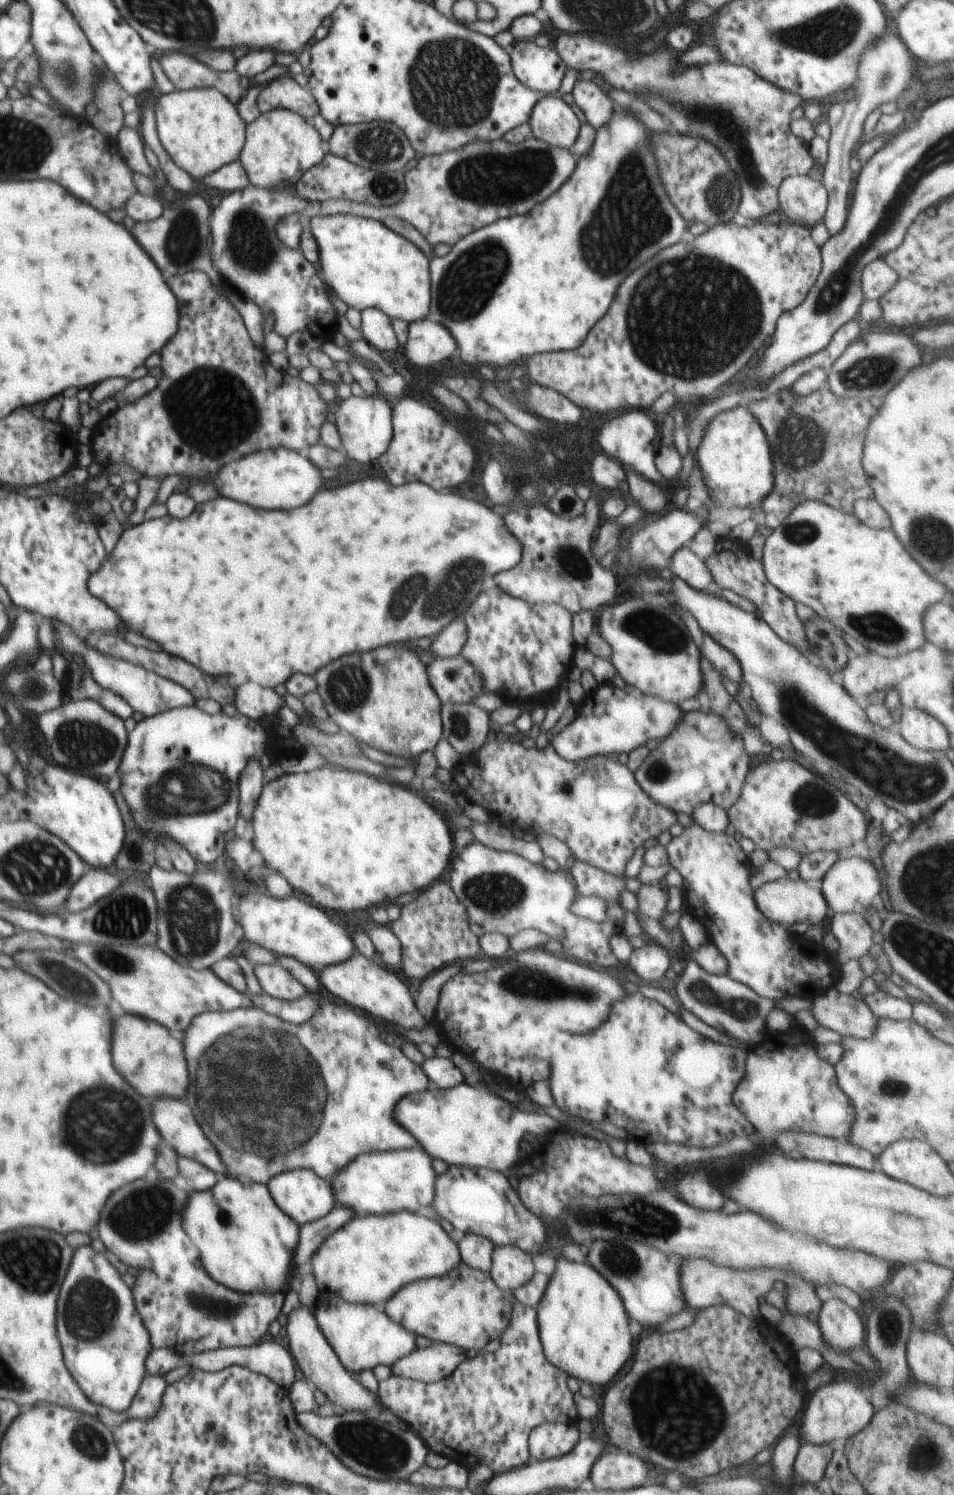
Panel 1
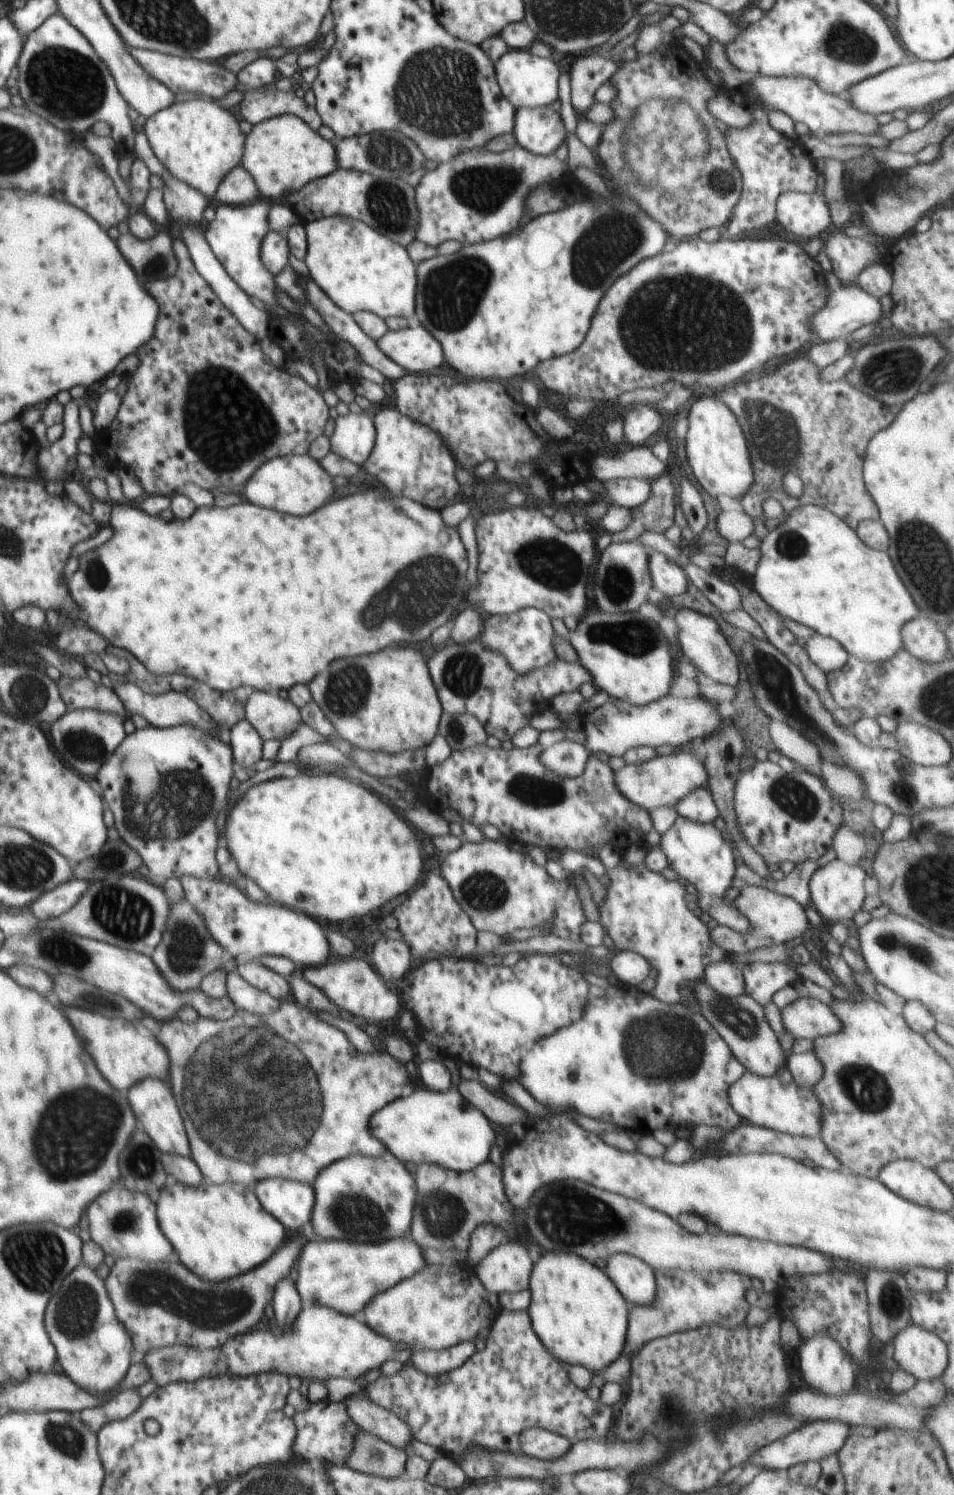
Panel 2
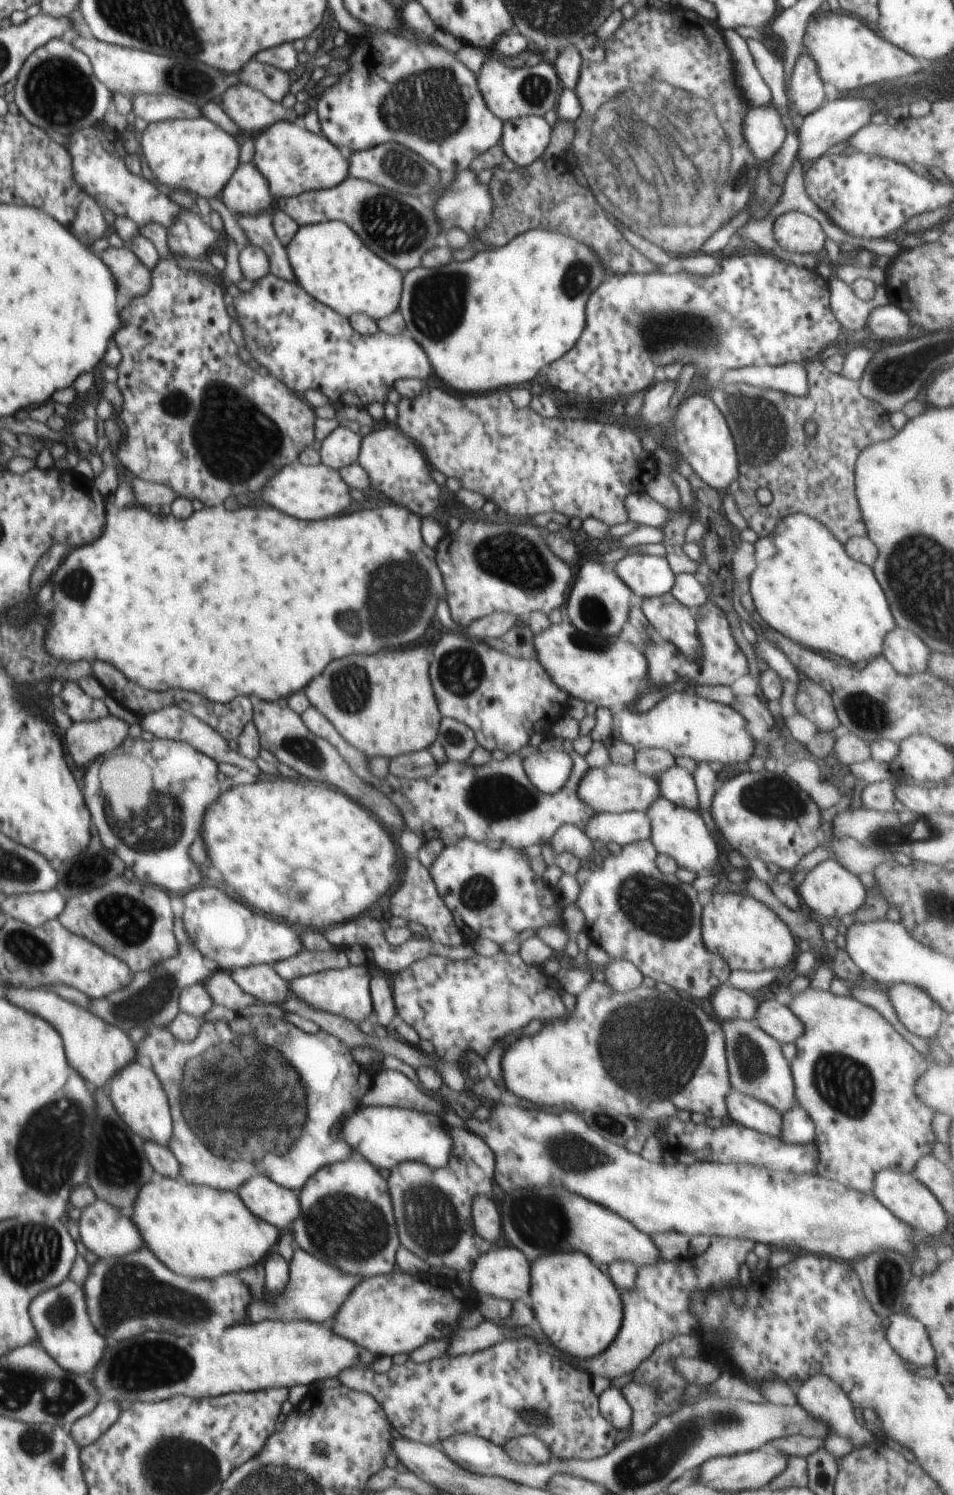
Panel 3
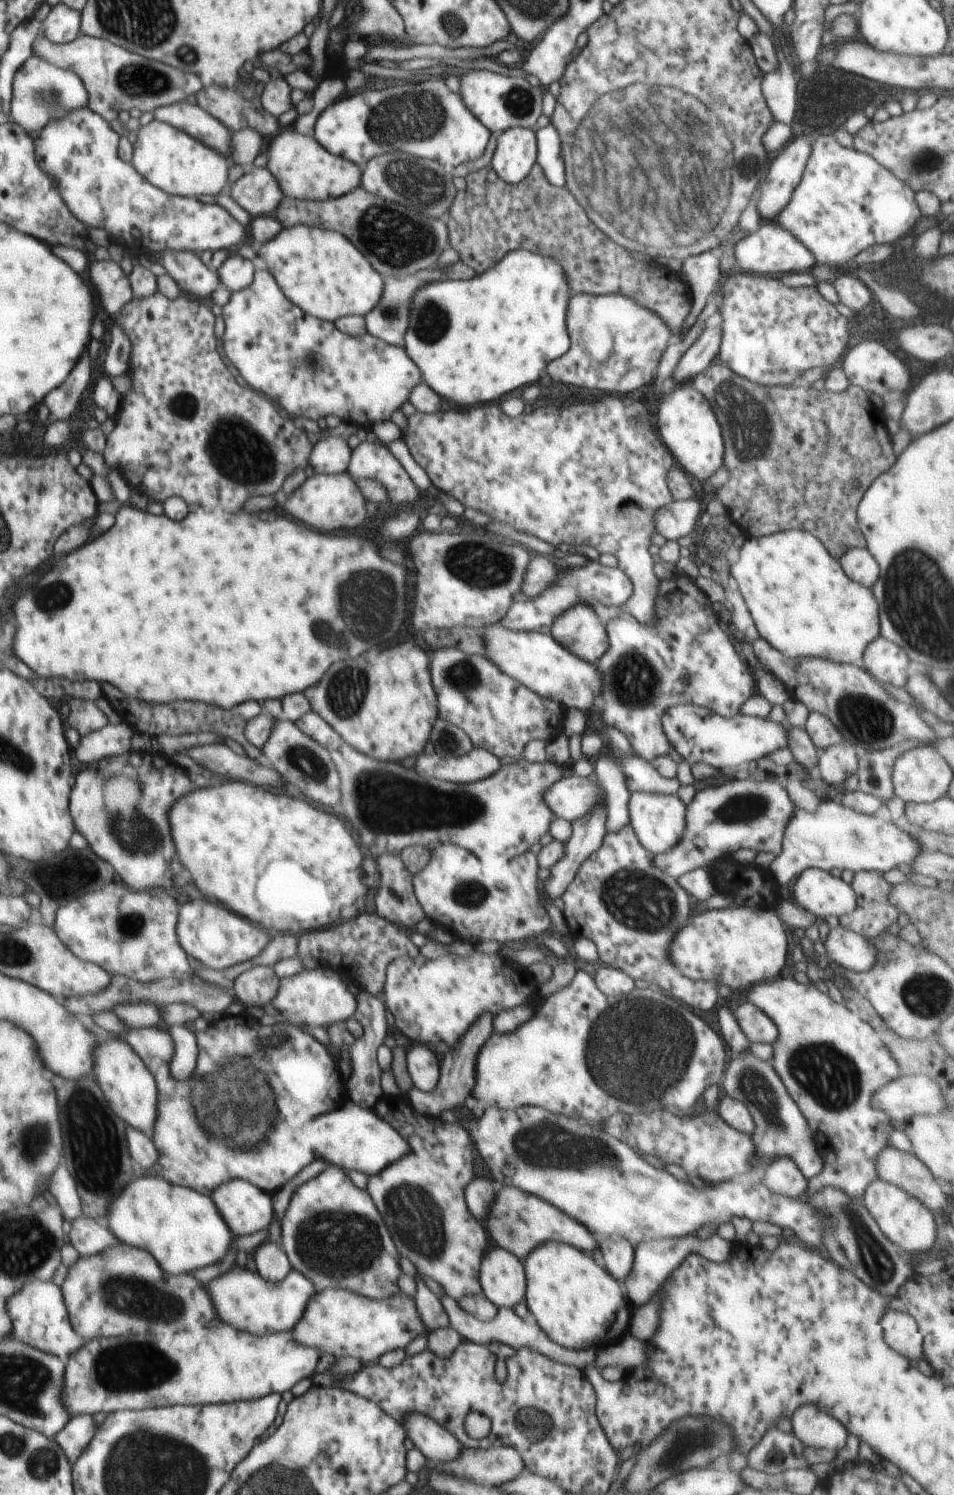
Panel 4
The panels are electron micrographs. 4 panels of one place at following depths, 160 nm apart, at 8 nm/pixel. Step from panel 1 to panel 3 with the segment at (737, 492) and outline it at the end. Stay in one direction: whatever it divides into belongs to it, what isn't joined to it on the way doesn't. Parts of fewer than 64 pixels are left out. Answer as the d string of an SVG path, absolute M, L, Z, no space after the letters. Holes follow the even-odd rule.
M707 392L685 396L673 416L674 444L694 473L716 492L728 492L739 478L738 452L722 410Z

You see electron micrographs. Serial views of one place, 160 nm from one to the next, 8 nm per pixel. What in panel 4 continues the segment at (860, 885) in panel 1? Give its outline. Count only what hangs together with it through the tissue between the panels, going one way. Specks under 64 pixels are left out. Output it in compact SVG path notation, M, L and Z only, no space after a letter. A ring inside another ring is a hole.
M805 869L791 884L793 900L807 912L825 919L829 916L840 917L856 910L856 894L849 881L835 877L828 870Z

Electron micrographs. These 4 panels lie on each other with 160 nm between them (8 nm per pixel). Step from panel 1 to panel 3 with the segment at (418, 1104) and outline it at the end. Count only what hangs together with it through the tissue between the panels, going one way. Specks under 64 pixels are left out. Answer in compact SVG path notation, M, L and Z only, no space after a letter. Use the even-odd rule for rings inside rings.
M366 1106L366 1108L358 1108L352 1114L346 1114L342 1118L342 1140L354 1152L364 1156L366 1162L372 1162L380 1170L392 1170L394 1166L406 1161L422 1162L434 1168L446 1168L450 1158L454 1158L450 1154L452 1140L450 1140L448 1132L446 1132L446 1128L444 1128L444 1124L440 1122L438 1116L426 1114L426 1112L418 1112L418 1110L397 1108L396 1106Z

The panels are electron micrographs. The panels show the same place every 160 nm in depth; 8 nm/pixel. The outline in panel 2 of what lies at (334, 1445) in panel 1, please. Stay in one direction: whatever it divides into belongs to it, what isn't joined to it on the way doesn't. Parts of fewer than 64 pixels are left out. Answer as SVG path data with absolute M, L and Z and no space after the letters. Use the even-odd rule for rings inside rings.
M359 1430L359 1433L355 1438L353 1453L347 1458L345 1464L352 1470L377 1477L394 1478L394 1476L400 1476L405 1470L407 1455L406 1450L397 1449L395 1446L396 1445L389 1445L387 1442L384 1442L365 1431Z

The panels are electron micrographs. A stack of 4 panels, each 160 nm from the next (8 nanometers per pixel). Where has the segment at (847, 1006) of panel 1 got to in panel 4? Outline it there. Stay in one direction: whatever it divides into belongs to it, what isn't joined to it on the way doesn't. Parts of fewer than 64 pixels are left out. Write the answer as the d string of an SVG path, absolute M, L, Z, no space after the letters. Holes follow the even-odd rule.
M746 1002L742 1006L738 1006L734 1010L736 1014L736 1022L740 1024L742 1032L747 1037L750 1044L768 1043L773 1044L778 1040L780 1032L776 1028L772 1018L768 1018L760 1008L756 1008L754 1004Z

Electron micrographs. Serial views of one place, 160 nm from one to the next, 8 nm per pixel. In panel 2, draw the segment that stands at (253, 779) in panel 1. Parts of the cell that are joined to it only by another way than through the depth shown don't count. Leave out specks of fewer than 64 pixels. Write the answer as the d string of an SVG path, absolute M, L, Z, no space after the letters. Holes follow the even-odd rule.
M246 718L230 728L231 754L241 777L250 775L256 762L262 759L262 743L258 731Z

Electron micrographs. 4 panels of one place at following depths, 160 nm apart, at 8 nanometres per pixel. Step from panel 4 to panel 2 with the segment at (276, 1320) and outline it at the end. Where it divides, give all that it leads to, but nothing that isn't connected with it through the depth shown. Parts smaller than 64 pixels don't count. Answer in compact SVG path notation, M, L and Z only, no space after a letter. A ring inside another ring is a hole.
M303 1234L307 1241L301 1248L299 1259L297 1260L298 1277L295 1281L298 1294L302 1302L311 1302L329 1309L335 1310L343 1315L358 1316L363 1318L363 1306L375 1295L392 1288L401 1280L414 1276L419 1270L425 1268L426 1264L422 1259L421 1245L416 1244L410 1234L391 1241L378 1243L375 1245L356 1245L348 1241L325 1241L314 1238L314 1234Z

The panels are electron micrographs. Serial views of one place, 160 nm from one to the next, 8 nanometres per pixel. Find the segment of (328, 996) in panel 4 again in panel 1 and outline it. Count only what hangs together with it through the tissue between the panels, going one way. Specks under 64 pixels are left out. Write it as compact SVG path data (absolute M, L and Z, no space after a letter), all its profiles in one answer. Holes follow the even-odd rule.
M352 955L342 962L327 966L320 972L320 984L336 998L359 1012L367 1014L370 1018L382 1018L390 1024L402 1026L406 1030L422 1028L425 1024L432 1026L416 1009L412 994L408 986L386 967L378 966L373 960L364 955Z

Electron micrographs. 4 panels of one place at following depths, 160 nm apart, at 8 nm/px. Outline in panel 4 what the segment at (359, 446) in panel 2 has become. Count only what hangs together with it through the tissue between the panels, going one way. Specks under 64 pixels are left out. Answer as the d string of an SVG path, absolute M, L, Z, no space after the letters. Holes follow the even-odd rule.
M328 436L313 446L309 464L315 474L346 473L351 460L351 449L346 440Z

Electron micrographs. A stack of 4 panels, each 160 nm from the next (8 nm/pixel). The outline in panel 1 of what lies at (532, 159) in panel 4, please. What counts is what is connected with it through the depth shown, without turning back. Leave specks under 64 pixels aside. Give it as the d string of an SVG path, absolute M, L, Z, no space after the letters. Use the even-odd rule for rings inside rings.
M556 94L538 99L528 122L534 138L563 149L570 149L574 145L580 123L574 110Z

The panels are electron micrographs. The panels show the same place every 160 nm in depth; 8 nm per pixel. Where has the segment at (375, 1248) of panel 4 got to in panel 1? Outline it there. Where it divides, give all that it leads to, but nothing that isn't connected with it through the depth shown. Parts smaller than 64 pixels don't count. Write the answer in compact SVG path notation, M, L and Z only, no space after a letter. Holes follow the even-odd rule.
M418 1145L409 1149L359 1154L337 1172L333 1182L330 1180L335 1207L350 1210L354 1218L399 1211L420 1212L430 1206L435 1195L434 1181L439 1170L434 1170L434 1166L439 1165Z

